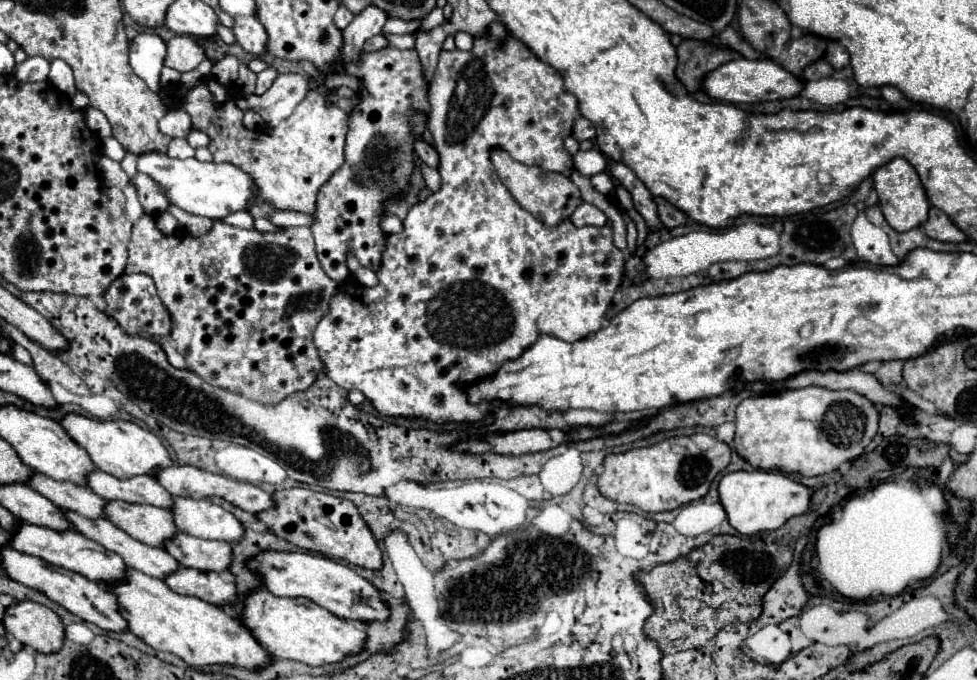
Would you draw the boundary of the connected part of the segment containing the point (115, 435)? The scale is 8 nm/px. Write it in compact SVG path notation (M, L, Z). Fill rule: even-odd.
M72 413L62 419L62 427L80 447L84 447L90 453L98 469L118 479L130 479L136 475L154 475L156 471L172 465L170 453L160 441L160 437L132 421L116 421L116 419L98 421L98 419L88 419L88 417L80 417Z

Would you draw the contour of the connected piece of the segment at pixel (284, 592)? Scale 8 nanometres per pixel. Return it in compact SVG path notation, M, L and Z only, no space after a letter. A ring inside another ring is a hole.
M266 551L254 557L248 563L248 567L252 571L262 573L264 587L278 597L306 597L342 619L352 619L362 623L386 621L390 617L390 609L386 601L382 601L382 593L368 579L360 577L348 565L342 565L328 557L314 555L314 553Z

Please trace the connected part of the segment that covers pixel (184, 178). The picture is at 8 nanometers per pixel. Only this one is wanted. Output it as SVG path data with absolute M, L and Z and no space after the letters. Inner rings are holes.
M150 151L138 155L138 173L152 177L168 201L192 215L202 215L210 219L222 219L228 213L244 211L256 203L256 189L244 171L230 163L202 163L198 159L172 159L166 153Z

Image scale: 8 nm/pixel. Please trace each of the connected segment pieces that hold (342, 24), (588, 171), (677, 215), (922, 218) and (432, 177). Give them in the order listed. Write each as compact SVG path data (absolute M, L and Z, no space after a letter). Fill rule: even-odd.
M340 5L338 7L338 11L336 11L336 15L334 15L334 21L336 21L336 25L340 27L340 29L346 29L348 27L348 23L354 19L354 15L344 7L344 5Z
M598 149L578 151L574 155L574 165L576 165L576 171L580 171L586 177L592 177L592 175L602 173L606 169L606 159Z
M656 199L656 203L658 203L658 215L660 215L662 223L664 223L668 229L680 227L680 225L686 225L686 223L688 223L688 217L686 217L682 211L678 211L676 207L672 207L670 203L666 203L664 199Z
M900 157L892 159L888 165L880 167L872 177L874 177L874 189L880 199L880 209L886 217L886 221L890 223L890 227L894 227L898 233L902 233L902 231L910 231L910 229L926 223L930 205L928 205L924 187L918 179L918 173L914 171L914 167L910 167L910 163L906 159L900 159Z
M422 165L422 175L424 175L424 179L426 179L426 185L428 185L432 191L438 191L438 189L440 189L442 181L440 181L440 173L438 173L438 171Z

